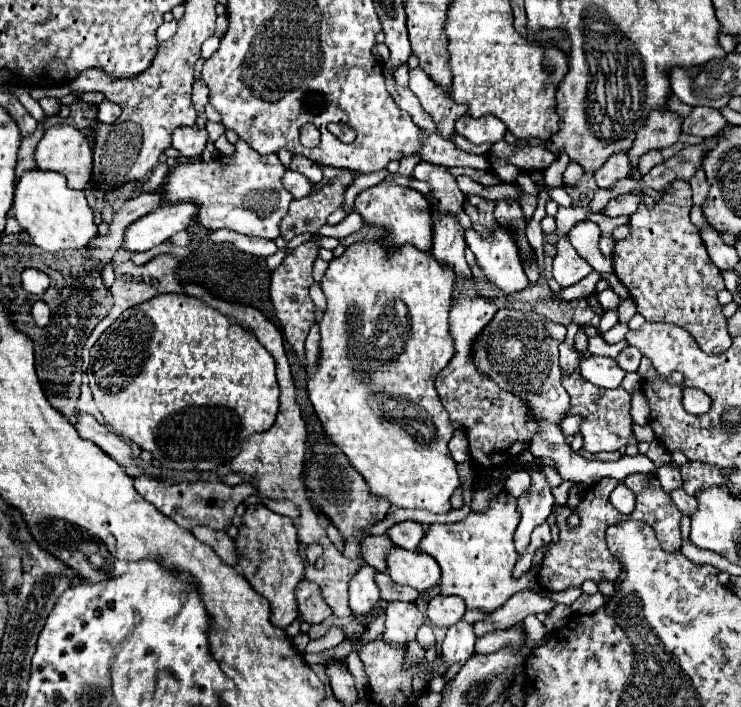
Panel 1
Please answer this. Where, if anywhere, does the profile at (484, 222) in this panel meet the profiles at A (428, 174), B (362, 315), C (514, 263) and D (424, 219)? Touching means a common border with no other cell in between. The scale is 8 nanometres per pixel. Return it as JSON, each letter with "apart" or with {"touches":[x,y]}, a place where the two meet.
{"A":{"touches":[466,212]},"B":"apart","C":{"touches":[481,235]},"D":"apart"}

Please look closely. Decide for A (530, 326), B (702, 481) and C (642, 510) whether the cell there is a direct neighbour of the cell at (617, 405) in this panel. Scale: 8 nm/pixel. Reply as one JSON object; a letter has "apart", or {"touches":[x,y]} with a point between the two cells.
{"A":{"touches":[566,393]},"B":"apart","C":"apart"}

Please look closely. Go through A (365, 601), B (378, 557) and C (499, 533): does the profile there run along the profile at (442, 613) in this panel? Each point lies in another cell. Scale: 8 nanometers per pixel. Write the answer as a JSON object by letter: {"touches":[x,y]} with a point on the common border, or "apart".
{"A":"apart","B":"apart","C":{"touches":[458,597]}}

